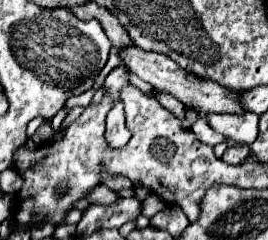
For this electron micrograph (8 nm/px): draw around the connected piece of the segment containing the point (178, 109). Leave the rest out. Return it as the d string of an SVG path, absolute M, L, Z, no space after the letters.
M158 91L158 97L156 98L164 108L173 113L181 122L184 121L186 108L182 102L160 91Z

